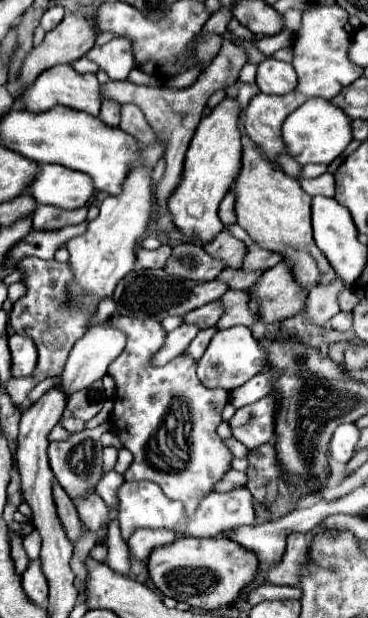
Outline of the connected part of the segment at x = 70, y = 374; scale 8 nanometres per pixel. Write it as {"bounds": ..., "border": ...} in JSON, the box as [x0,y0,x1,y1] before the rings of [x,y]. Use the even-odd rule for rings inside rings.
{"bounds":[62,322,126,394],"border":[[[110,322],[104,324],[96,324],[92,328],[88,328],[88,332],[84,334],[84,338],[80,338],[74,348],[72,354],[66,362],[66,368],[62,372],[62,384],[66,394],[74,394],[86,386],[90,386],[96,380],[102,380],[108,374],[108,366],[110,362],[114,362],[114,358],[118,358],[118,354],[124,350],[126,346],[126,334],[122,334],[122,330],[118,330],[116,326],[112,326]]]}

